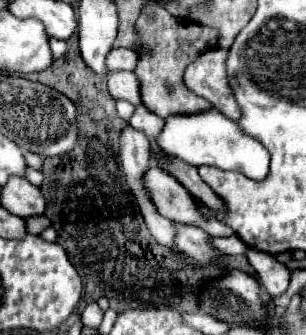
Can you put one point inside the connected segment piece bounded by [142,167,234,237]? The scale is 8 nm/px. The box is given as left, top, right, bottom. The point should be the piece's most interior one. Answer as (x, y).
(171, 199)

